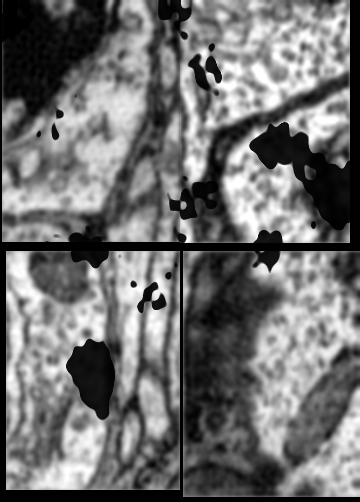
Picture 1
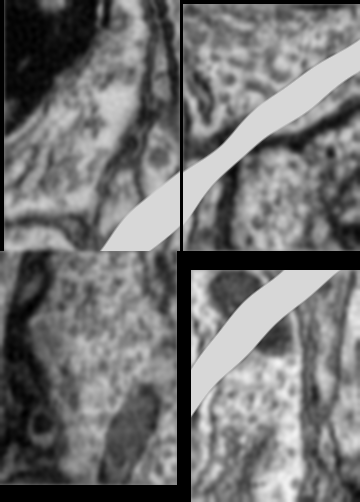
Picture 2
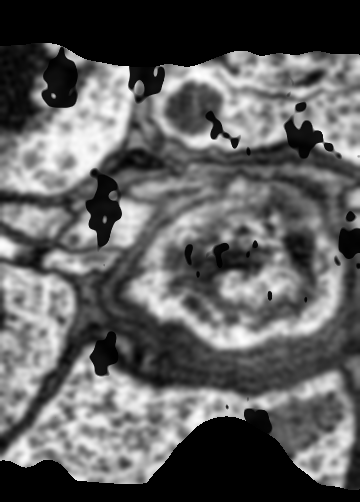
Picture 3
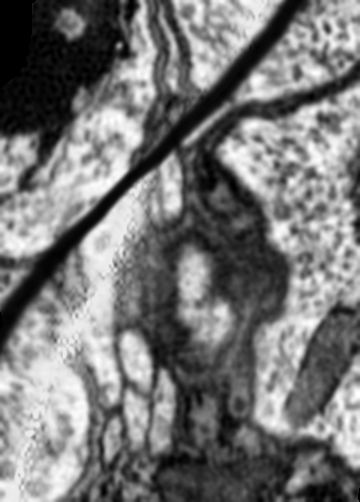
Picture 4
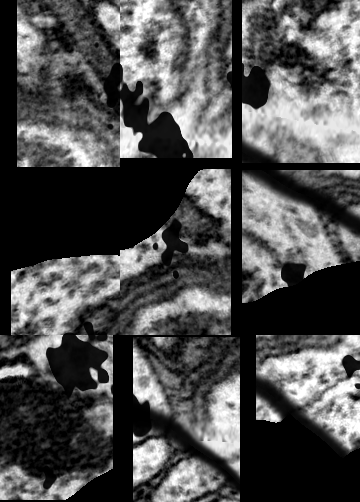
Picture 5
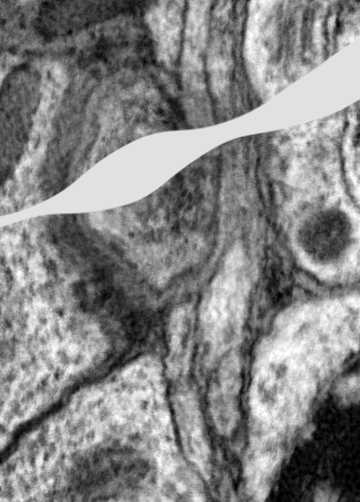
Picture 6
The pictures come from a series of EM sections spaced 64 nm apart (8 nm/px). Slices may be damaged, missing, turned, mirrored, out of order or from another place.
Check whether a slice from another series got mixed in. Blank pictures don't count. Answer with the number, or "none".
none

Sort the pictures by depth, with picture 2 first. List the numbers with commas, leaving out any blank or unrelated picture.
2, 1, 4, 6, 3, 5

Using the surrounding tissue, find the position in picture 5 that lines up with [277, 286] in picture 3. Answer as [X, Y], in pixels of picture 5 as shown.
[122, 19]

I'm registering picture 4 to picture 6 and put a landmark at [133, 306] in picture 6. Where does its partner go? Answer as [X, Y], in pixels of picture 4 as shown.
[214, 191]

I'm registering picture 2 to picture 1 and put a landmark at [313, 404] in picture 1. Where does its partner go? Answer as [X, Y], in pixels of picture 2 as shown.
[134, 400]

